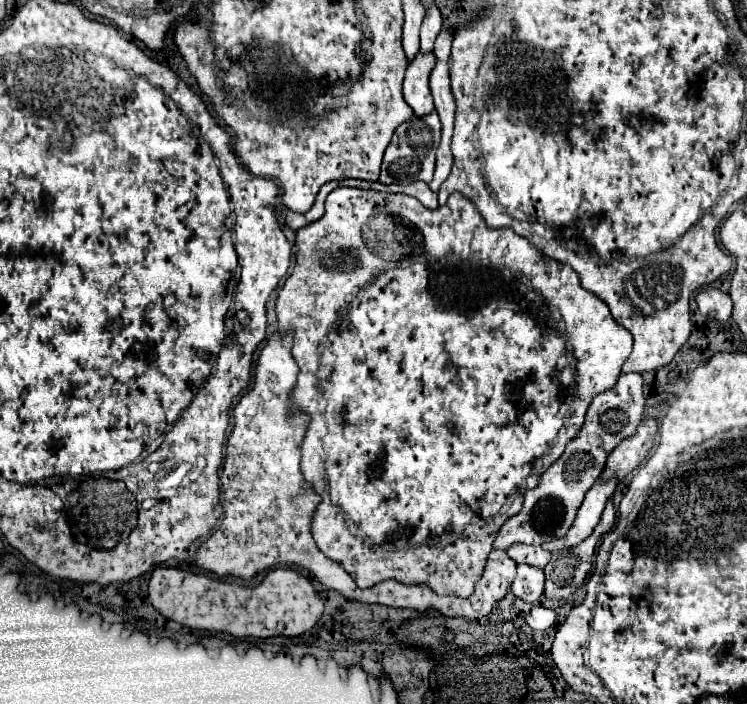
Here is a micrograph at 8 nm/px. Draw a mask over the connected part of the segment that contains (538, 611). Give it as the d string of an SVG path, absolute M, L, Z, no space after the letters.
M534 605L530 609L530 613L526 615L526 625L530 629L538 629L538 631L546 631L548 627L552 627L556 621L556 613L552 609L546 609L546 607L540 607L540 605Z

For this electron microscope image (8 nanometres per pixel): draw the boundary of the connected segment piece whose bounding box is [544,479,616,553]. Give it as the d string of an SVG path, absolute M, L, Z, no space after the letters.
M600 479L596 481L596 485L588 491L578 515L576 515L576 521L574 525L570 527L568 535L564 539L558 539L558 541L552 541L552 543L544 543L544 549L554 553L554 551L562 551L566 547L576 547L580 545L586 537L592 535L594 527L598 525L600 521L600 515L606 507L606 501L612 497L616 489L616 483L600 483Z

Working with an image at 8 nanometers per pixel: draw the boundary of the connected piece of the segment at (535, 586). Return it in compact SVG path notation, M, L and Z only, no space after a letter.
M518 565L518 573L510 589L518 599L526 603L536 603L544 593L544 571L538 567Z

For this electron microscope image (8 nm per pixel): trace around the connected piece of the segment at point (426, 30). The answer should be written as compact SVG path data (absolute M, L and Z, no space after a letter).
M432 5L426 11L426 17L424 17L424 23L422 23L422 29L420 29L420 51L422 53L432 51L434 41L436 41L440 31L442 31L442 17L440 17L438 7Z

